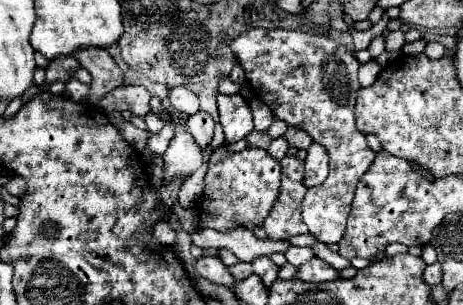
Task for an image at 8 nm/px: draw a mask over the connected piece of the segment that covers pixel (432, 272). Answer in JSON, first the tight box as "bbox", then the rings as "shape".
{"bbox":[425,262,443,286],"shape":[[[435,262],[425,268],[425,282],[429,286],[437,286],[437,284],[441,284],[441,274],[443,274],[441,266],[439,266],[439,262]]]}

